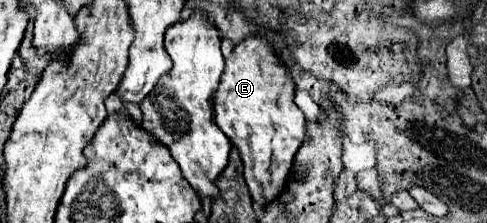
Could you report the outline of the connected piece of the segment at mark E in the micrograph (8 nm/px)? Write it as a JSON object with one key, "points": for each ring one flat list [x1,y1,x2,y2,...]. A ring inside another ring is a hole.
{"points":[[245,37,233,47,215,93,215,121,239,149,249,193,259,207,285,187,293,157,305,139,305,115,293,99,293,77,263,37]]}

